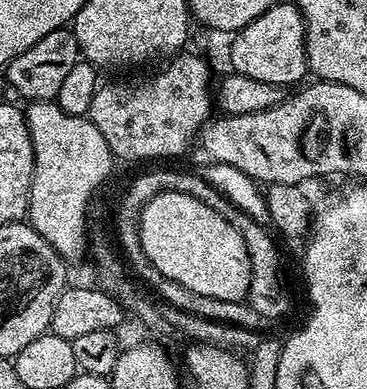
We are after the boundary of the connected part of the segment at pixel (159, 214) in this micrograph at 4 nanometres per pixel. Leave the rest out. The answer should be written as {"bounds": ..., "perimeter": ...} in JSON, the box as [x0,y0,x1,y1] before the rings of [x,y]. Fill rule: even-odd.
{"bounds":[140,192,250,301],"perimeter":[[[162,192],[145,204],[140,217],[142,251],[159,273],[168,281],[178,283],[198,295],[223,301],[244,301],[250,287],[250,257],[246,243],[233,225],[226,223],[219,209],[212,209],[206,203],[185,193]]]}

